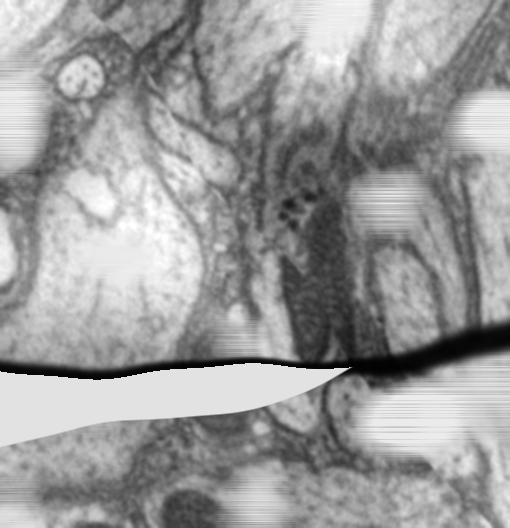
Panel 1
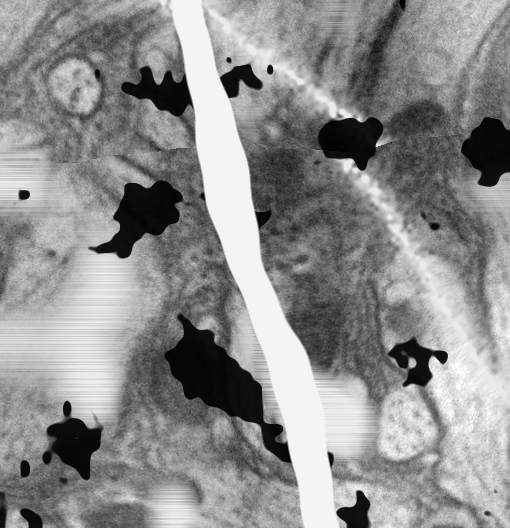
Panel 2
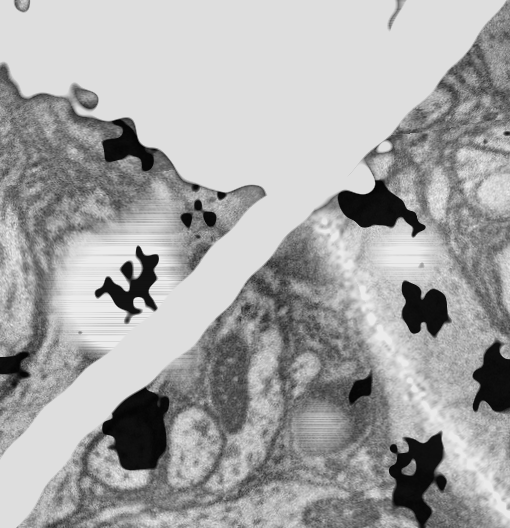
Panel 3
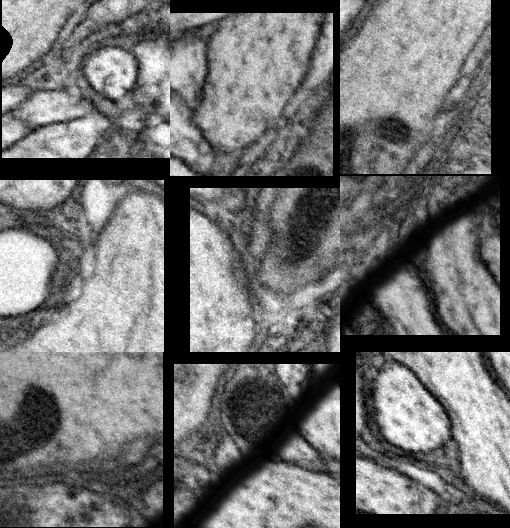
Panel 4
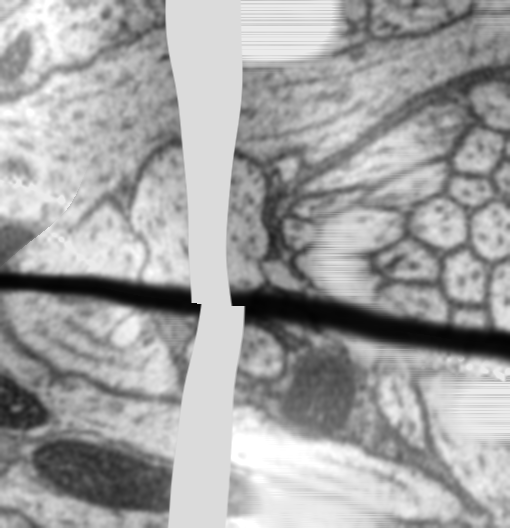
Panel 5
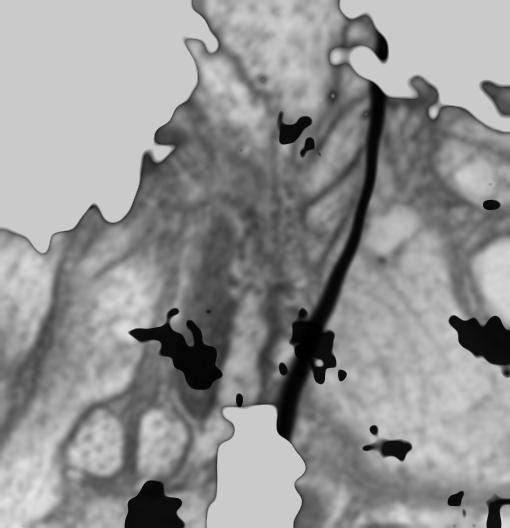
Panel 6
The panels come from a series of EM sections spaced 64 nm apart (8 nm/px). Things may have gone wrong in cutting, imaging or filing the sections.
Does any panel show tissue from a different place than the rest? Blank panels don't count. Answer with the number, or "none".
5

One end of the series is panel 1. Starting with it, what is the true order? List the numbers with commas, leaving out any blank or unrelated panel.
1, 6, 2, 3, 4

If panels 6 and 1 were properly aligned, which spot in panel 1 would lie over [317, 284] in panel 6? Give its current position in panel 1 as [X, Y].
[204, 249]

